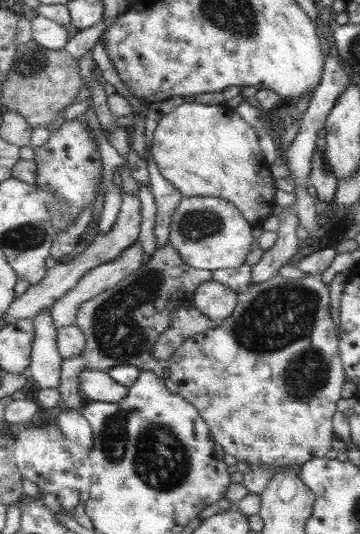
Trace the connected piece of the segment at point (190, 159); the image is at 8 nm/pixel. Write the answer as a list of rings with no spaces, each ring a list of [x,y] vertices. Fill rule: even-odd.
[[[185,102],[177,106],[158,122],[152,153],[162,175],[184,197],[219,197],[234,202],[254,227],[277,207],[275,179],[261,153],[259,135],[226,103]]]

